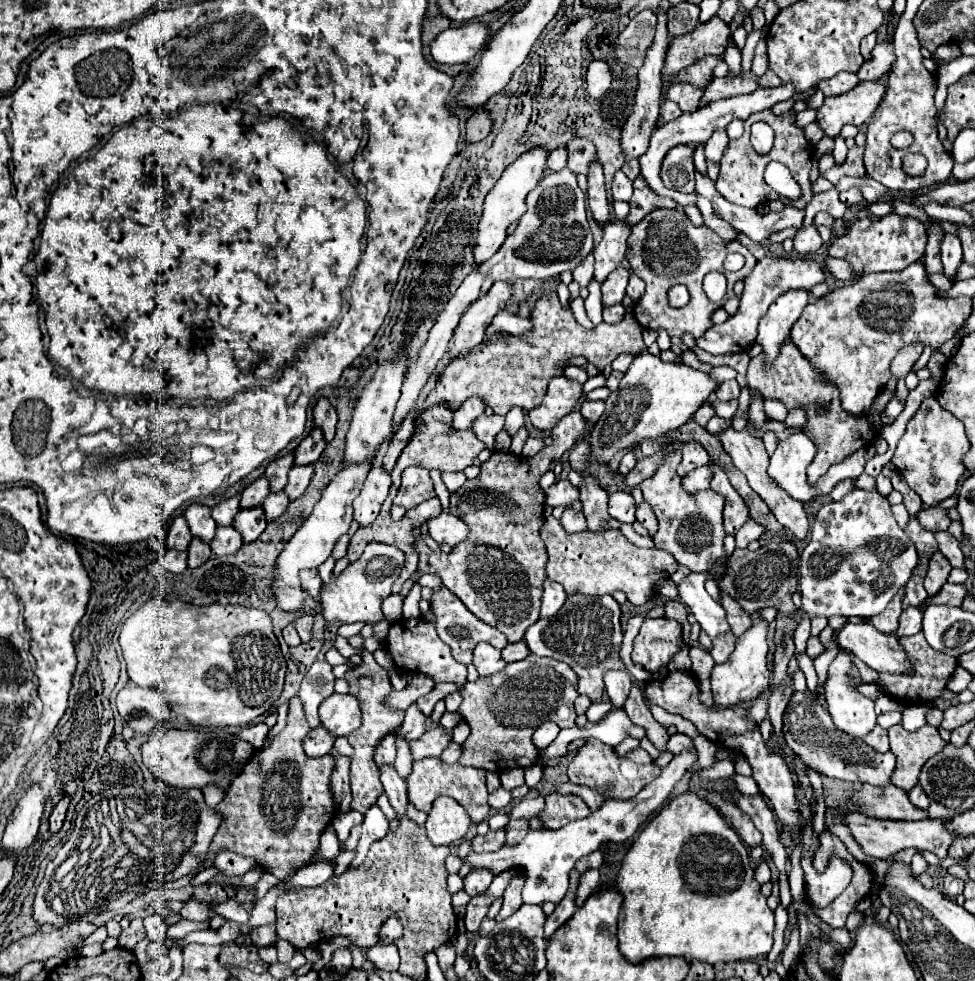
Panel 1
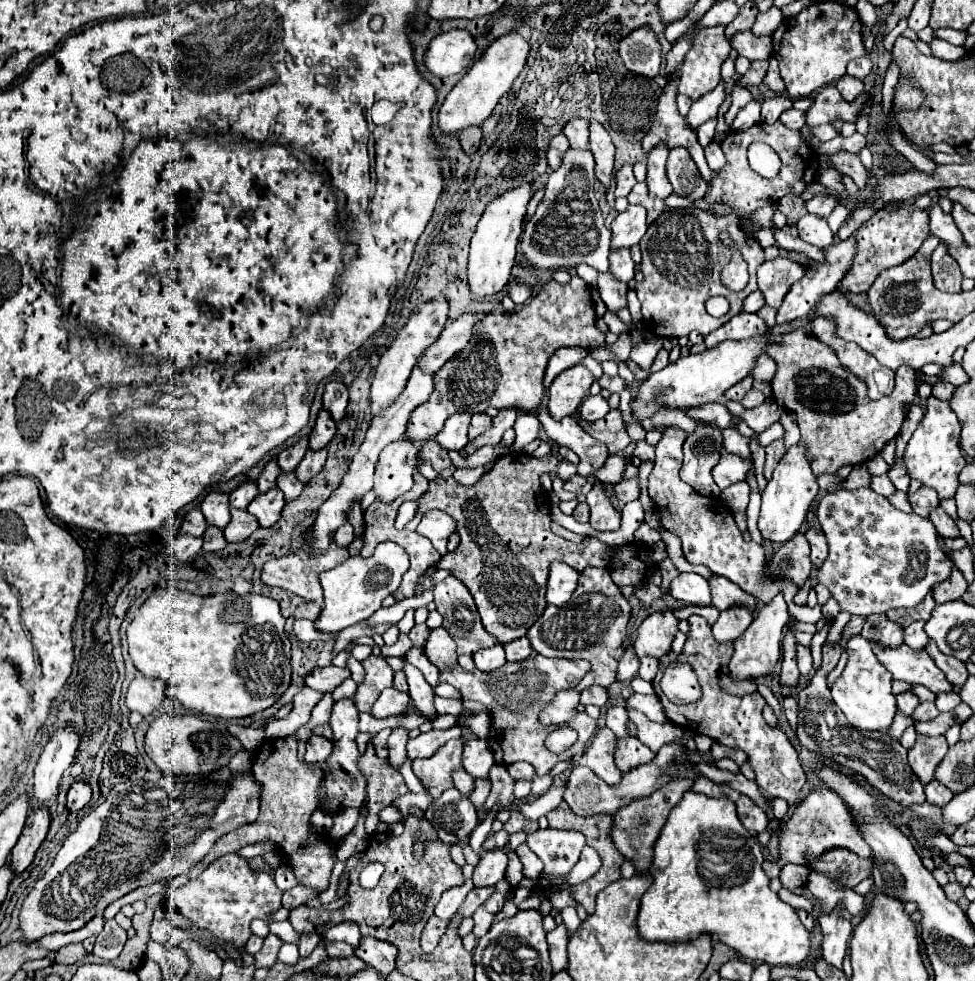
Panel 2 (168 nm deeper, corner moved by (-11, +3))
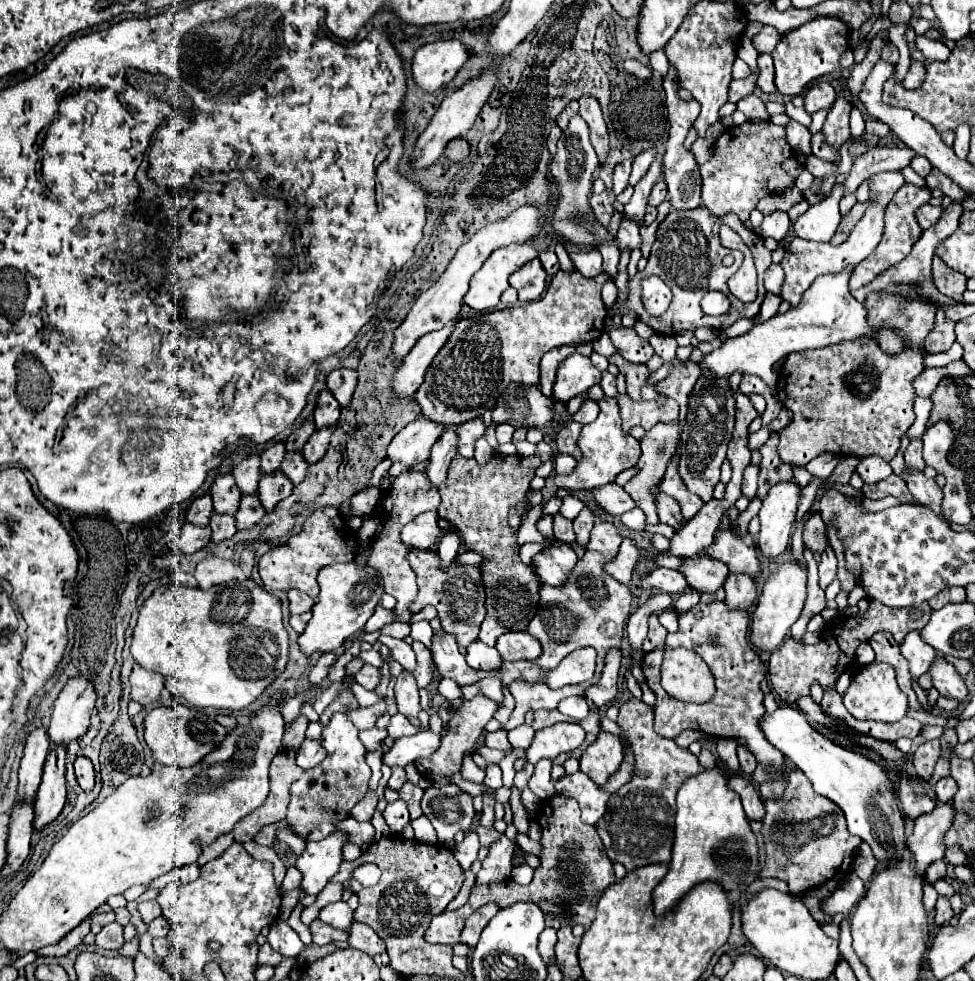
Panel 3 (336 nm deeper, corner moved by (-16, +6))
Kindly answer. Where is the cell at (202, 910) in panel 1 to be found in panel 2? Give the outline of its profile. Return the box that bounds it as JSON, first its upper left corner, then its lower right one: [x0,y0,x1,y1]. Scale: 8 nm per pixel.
[163,853,281,949]

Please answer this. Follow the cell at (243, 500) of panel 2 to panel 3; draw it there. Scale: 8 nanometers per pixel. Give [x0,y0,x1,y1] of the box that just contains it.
[234,456,260,494]

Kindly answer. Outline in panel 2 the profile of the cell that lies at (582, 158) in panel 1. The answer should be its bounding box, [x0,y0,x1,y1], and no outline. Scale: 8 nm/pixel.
[563,117,589,149]

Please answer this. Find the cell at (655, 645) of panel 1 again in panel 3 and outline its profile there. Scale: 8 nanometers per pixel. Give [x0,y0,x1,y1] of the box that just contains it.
[644,614,668,652]

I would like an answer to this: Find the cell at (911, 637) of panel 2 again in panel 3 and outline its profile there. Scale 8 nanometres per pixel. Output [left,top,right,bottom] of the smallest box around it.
[902,630,936,708]

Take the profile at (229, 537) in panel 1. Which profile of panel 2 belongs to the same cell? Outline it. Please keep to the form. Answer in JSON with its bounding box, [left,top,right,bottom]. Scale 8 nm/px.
[223,509,259,543]

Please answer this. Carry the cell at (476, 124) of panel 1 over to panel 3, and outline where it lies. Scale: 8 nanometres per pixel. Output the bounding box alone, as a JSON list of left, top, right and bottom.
[446,138,470,162]

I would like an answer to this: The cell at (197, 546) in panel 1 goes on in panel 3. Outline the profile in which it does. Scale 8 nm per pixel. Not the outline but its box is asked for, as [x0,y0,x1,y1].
[210,514,236,544]

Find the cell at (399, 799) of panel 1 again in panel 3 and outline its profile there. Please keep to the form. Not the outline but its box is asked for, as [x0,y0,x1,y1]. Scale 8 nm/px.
[396,672,422,720]

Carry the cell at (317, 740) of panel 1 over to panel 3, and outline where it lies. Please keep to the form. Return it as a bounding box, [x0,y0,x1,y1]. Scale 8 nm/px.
[296,740,326,768]

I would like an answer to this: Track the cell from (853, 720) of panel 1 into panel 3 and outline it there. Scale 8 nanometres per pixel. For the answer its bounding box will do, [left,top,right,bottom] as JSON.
[842,660,908,722]

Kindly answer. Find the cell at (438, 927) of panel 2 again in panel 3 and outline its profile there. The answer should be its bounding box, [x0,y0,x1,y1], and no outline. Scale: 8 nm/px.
[424,796,614,946]

